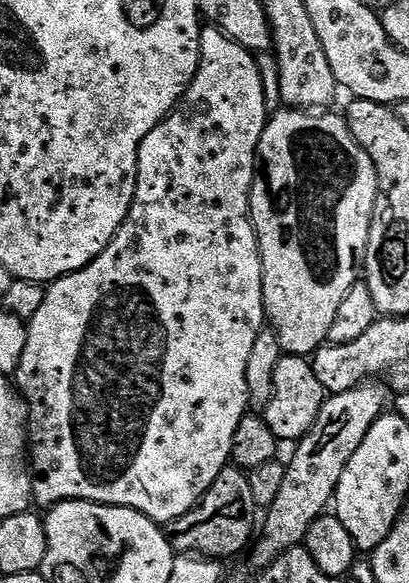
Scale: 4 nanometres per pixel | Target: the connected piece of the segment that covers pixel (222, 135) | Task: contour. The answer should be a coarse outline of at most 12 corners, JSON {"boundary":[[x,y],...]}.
{"boundary":[[219,27],[46,287],[32,499],[159,525],[248,413],[262,70]]}

